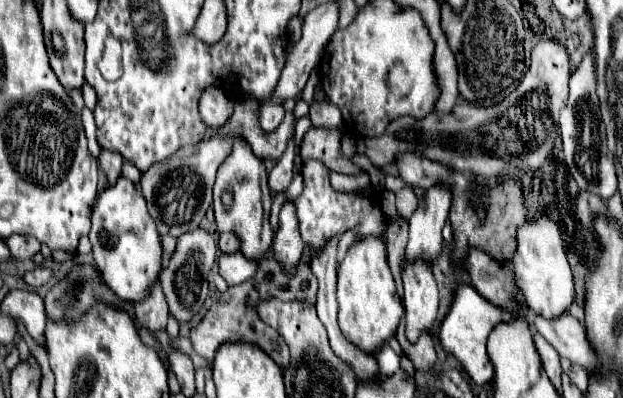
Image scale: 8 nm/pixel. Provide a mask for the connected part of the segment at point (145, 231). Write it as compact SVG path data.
M119 178L115 186L107 186L95 200L91 210L91 232L95 264L105 284L123 300L139 302L147 296L151 282L161 272L161 240L155 222L149 216L143 194L127 178Z

